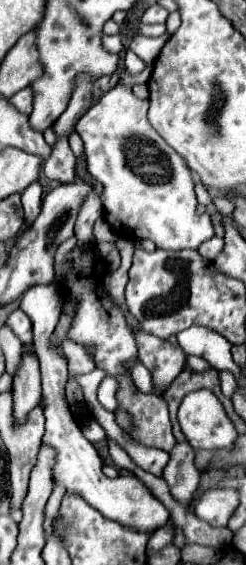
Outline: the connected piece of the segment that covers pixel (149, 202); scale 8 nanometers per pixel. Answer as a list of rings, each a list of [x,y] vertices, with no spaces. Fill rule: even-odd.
[[[117,84],[115,88],[111,88],[109,92],[105,92],[101,96],[101,100],[79,120],[77,126],[77,134],[83,138],[85,144],[85,154],[87,154],[87,166],[89,172],[103,184],[103,208],[105,208],[105,220],[111,224],[111,228],[115,230],[117,236],[127,238],[127,240],[153,240],[157,244],[157,248],[165,248],[165,250],[185,250],[185,248],[199,248],[199,244],[203,244],[205,240],[213,238],[213,224],[208,214],[197,214],[197,197],[193,190],[193,174],[187,168],[187,164],[183,162],[183,158],[161,138],[161,134],[149,124],[147,120],[147,108],[149,108],[149,100],[141,100],[133,94],[131,86],[125,84]]]

